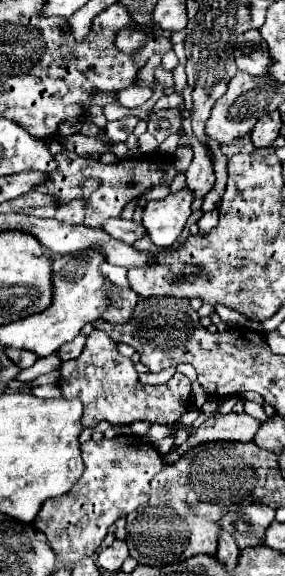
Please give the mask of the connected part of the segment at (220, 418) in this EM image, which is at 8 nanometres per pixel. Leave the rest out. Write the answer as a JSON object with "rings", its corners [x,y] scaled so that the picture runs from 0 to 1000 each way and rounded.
{"rings":[[[733,691],[712,701],[712,712],[747,712],[747,722],[733,722],[684,753],[663,757],[663,764],[649,771],[635,771],[614,785],[600,785],[593,792],[572,795],[579,806],[607,806],[635,795],[635,788],[649,788],[656,781],[670,781],[691,771],[712,767],[754,767],[754,764],[825,764],[825,767],[881,767],[888,753],[902,753],[902,743],[916,743],[916,729],[874,722],[867,715],[804,715],[804,719],[775,719],[761,715],[761,698],[747,691]]]}

